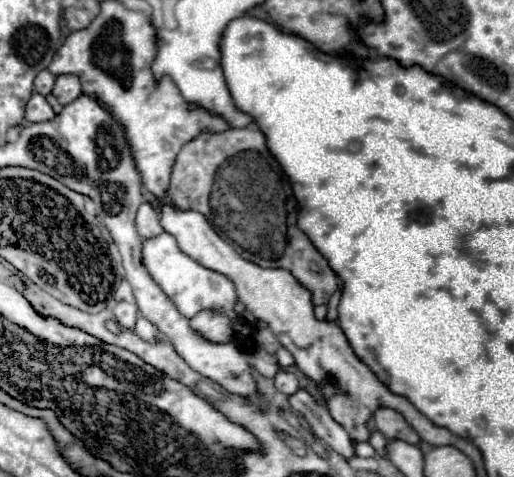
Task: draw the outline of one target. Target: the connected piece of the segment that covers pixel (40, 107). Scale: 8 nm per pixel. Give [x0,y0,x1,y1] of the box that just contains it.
[26,93,54,123]

